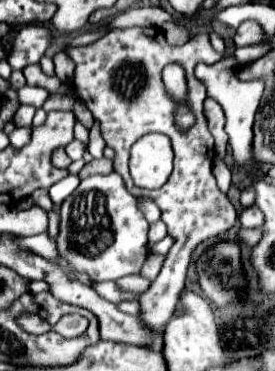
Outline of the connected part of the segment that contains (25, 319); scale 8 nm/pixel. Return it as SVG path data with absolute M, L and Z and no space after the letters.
M20 313L16 317L16 321L22 329L26 329L26 333L32 333L32 335L42 335L52 329L52 325L48 321L44 321L38 313Z

